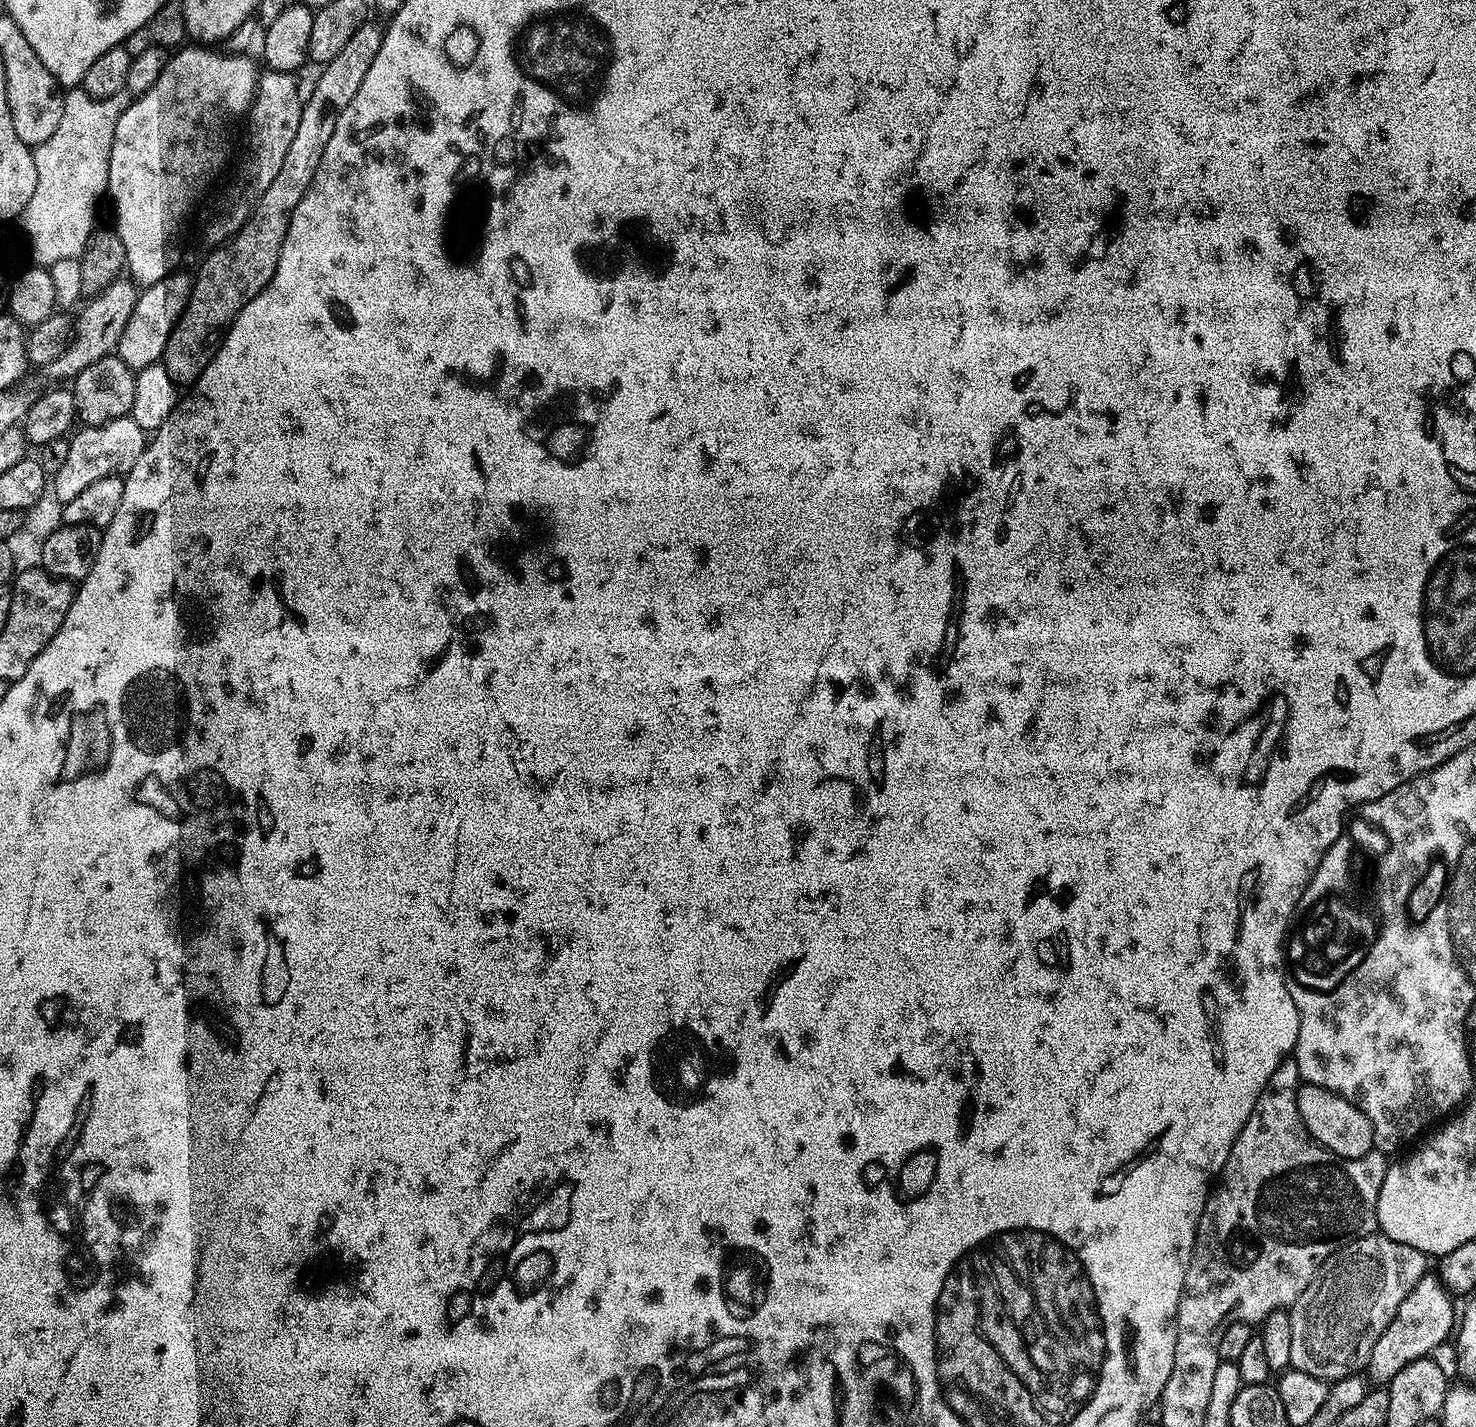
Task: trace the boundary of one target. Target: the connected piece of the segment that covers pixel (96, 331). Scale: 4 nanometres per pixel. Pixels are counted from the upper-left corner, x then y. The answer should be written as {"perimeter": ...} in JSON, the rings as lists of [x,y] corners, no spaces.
{"perimeter":[[[119,278],[110,283],[110,286],[106,286],[101,293],[91,297],[79,309],[79,311],[81,310],[80,317],[78,315],[75,317],[72,341],[54,363],[47,365],[46,372],[56,379],[53,381],[71,381],[79,372],[86,370],[86,366],[90,366],[90,362],[98,362],[98,358],[109,355],[115,349],[126,322],[130,320],[137,295],[137,285],[131,279]]]}

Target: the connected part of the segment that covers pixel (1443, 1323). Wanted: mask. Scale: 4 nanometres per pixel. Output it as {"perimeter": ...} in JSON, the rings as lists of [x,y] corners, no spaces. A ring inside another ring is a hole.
{"perimeter":[[[1426,1274],[1402,1298],[1402,1306],[1398,1306],[1398,1314],[1382,1330],[1382,1338],[1374,1342],[1374,1350],[1370,1350],[1366,1376],[1373,1385],[1388,1386],[1391,1385],[1393,1378],[1402,1371],[1410,1362],[1418,1362],[1431,1357],[1435,1348],[1445,1343],[1453,1335],[1454,1329],[1458,1324],[1458,1308],[1455,1308],[1453,1297],[1444,1289],[1439,1275]]]}

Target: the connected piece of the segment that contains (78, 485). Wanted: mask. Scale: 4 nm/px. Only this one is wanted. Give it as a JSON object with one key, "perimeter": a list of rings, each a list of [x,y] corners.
{"perimeter":[[[131,415],[114,418],[114,422],[106,422],[102,426],[84,426],[79,430],[80,433],[77,431],[68,440],[66,462],[62,462],[62,470],[55,472],[50,480],[51,495],[53,492],[61,505],[82,494],[82,490],[98,482],[98,478],[128,473],[134,462],[138,462],[146,443],[145,432],[138,426],[138,422],[132,420]]]}

